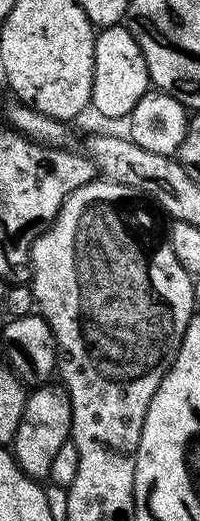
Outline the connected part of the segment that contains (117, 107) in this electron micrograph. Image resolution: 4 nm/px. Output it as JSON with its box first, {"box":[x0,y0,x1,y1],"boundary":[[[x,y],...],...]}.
{"box":[92,23,151,118],"boundary":[[[121,23],[102,28],[96,38],[92,108],[97,108],[105,117],[128,118],[135,103],[139,103],[139,99],[151,89],[143,51],[139,51],[139,43],[135,43],[129,28]]]}

